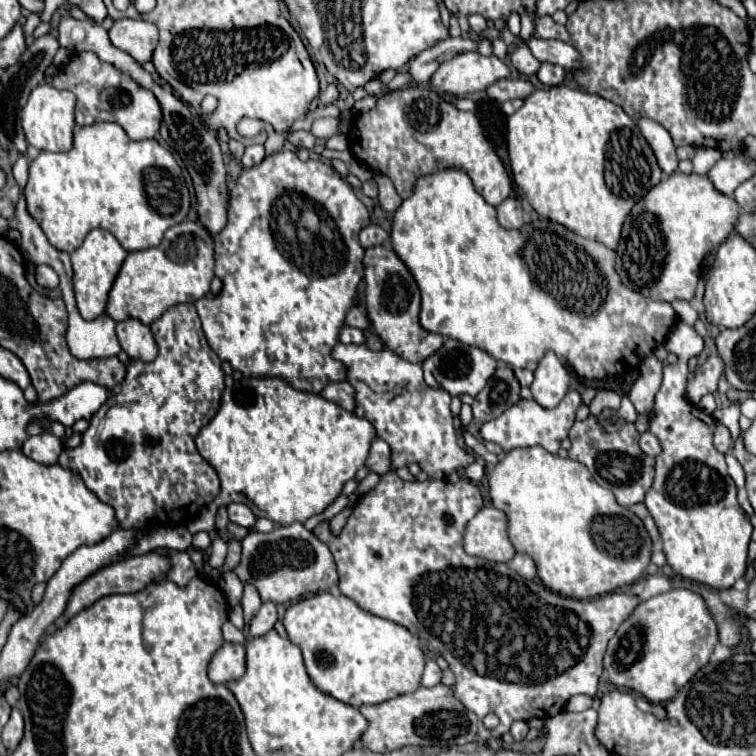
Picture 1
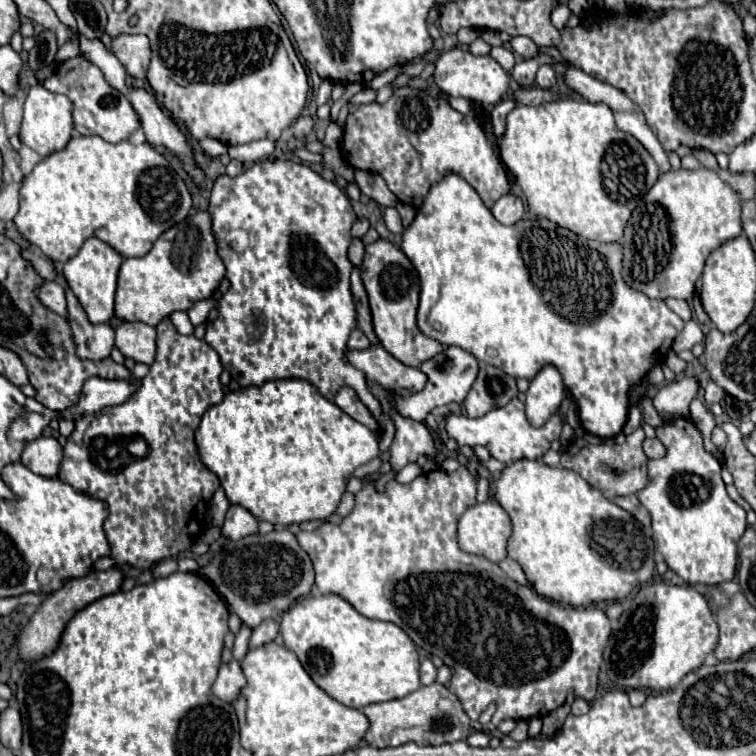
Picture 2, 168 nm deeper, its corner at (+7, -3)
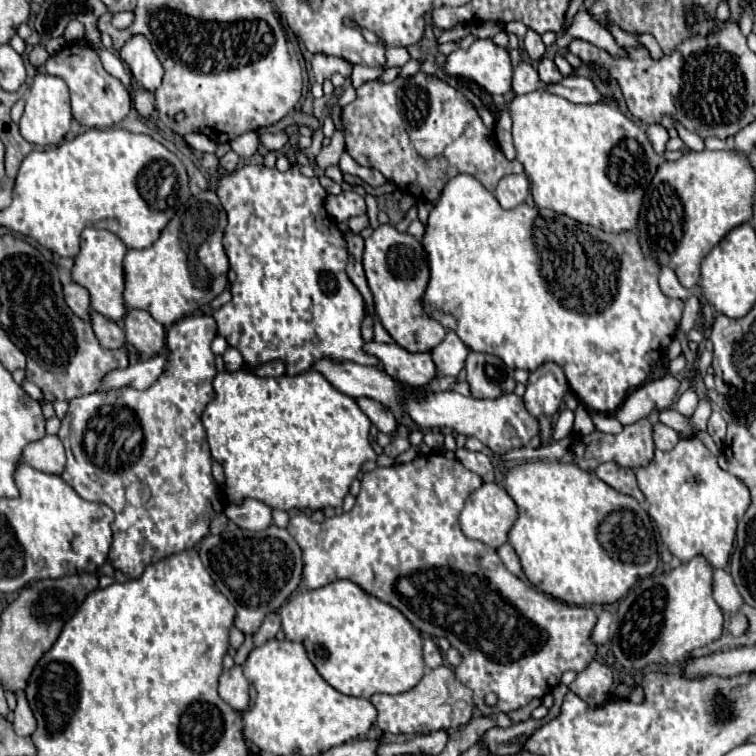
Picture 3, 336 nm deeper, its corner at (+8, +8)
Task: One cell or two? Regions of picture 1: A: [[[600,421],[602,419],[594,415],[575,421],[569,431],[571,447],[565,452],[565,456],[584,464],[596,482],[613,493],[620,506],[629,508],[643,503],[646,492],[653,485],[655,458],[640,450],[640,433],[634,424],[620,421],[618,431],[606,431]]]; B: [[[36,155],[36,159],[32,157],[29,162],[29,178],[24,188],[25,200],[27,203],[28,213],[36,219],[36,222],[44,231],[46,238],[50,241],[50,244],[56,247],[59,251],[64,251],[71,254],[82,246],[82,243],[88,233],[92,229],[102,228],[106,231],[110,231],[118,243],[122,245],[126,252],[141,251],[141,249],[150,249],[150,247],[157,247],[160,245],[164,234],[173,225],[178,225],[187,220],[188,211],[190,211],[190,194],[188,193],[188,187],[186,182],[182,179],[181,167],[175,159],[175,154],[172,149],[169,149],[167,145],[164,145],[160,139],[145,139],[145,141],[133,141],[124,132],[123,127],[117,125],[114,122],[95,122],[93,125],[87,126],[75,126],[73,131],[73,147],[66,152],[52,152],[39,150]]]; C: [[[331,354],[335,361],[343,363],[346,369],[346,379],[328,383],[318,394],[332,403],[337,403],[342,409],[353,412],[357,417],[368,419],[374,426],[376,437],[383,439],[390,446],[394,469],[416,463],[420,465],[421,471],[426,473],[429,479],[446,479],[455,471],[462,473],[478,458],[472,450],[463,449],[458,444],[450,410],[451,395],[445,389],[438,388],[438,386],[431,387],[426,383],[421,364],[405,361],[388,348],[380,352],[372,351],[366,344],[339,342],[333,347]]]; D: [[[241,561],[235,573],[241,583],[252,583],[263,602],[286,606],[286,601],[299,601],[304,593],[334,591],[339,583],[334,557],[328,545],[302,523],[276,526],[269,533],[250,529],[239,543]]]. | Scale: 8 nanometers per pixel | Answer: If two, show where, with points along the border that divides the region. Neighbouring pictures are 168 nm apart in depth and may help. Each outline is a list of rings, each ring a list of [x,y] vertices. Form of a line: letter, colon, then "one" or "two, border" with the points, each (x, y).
A: one
B: one
C: two, border (345, 379), (354, 390), (353, 411)
D: one

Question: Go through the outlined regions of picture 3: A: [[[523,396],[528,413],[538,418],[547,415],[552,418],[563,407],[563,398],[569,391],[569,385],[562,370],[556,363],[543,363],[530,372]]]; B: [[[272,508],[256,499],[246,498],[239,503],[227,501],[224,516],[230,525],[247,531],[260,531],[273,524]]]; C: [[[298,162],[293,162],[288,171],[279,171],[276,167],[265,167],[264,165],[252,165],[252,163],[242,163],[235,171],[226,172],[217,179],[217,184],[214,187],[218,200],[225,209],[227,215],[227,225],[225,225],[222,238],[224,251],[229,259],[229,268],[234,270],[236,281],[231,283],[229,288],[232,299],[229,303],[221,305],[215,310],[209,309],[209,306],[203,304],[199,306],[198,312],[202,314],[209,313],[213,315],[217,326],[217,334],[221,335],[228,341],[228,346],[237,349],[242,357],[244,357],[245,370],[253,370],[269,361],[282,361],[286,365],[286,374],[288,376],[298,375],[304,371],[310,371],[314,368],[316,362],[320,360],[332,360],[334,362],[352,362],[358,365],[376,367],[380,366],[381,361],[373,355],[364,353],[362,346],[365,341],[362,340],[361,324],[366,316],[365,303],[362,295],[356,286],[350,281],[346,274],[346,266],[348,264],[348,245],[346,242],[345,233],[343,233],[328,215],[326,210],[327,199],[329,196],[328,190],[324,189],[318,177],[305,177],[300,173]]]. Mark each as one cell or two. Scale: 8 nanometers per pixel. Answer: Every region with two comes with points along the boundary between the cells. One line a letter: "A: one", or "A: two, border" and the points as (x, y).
A: one
B: one
C: one

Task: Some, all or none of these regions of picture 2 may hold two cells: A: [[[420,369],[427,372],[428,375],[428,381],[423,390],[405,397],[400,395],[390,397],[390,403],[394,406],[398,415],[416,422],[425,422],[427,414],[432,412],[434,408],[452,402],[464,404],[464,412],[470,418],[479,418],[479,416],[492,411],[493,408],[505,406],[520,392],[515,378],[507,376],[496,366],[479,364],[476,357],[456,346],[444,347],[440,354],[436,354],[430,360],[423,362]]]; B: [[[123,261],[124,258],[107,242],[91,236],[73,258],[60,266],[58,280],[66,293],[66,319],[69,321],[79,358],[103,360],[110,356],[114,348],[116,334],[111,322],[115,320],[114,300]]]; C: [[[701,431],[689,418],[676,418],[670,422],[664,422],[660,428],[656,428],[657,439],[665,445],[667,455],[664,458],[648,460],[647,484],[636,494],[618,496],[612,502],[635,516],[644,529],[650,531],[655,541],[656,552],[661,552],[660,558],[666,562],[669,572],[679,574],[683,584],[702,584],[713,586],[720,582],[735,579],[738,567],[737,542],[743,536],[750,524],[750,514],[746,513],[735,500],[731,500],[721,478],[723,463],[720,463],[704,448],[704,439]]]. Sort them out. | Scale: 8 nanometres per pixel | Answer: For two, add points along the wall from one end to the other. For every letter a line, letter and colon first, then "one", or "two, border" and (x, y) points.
A: two, border (479, 364), (476, 378), (472, 382), (463, 403)
B: two, border (60, 274), (64, 277), (70, 291), (78, 299), (86, 316), (93, 323), (110, 323)
C: two, border (636, 494), (641, 505), (648, 513), (651, 524), (650, 531)

